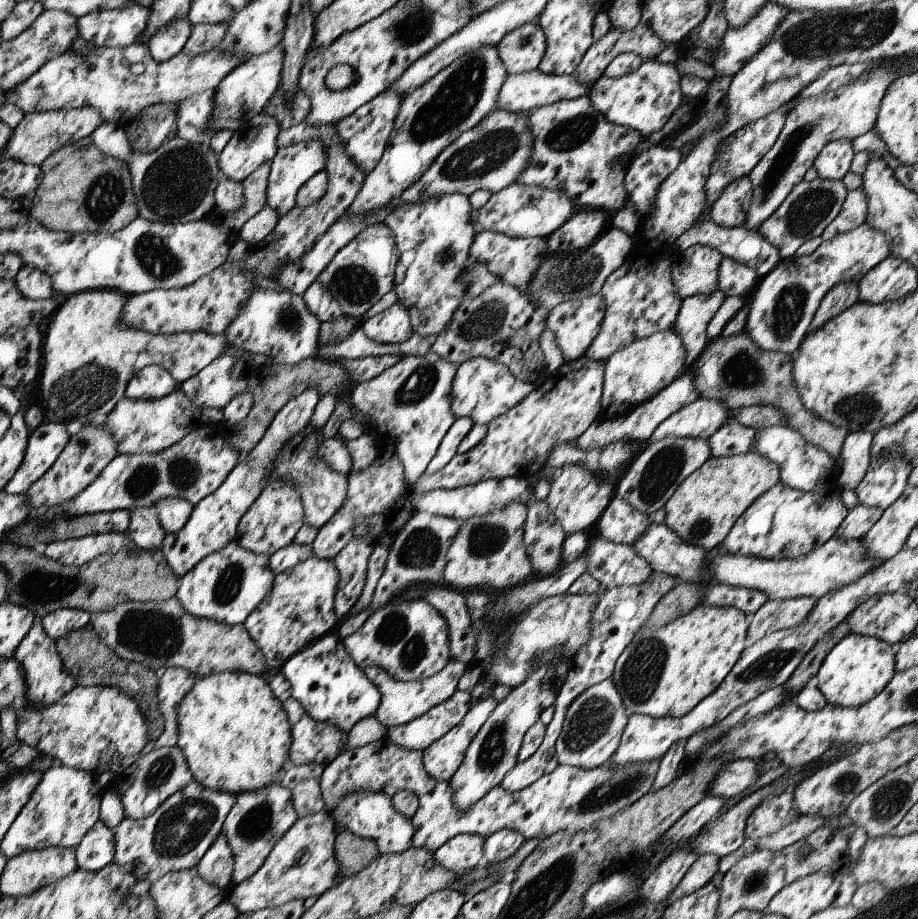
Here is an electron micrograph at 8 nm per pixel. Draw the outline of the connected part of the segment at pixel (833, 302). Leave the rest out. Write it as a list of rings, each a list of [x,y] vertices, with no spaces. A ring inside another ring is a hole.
[[[840,282],[834,286],[820,303],[816,314],[808,328],[807,334],[816,332],[818,328],[824,326],[824,322],[832,320],[834,316],[840,316],[844,310],[848,310],[858,301],[858,283],[857,282]]]

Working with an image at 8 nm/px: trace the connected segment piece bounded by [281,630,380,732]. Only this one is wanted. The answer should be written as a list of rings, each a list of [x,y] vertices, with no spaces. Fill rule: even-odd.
[[[336,630],[300,650],[286,662],[281,671],[290,681],[292,698],[303,703],[316,722],[332,722],[338,730],[350,732],[354,724],[375,716],[380,704],[380,692],[360,670],[339,639]]]

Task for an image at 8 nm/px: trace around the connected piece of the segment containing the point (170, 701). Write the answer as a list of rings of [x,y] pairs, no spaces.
[[[168,668],[160,673],[158,704],[164,716],[164,732],[156,740],[155,748],[174,747],[178,742],[178,704],[192,690],[197,677],[186,668]]]

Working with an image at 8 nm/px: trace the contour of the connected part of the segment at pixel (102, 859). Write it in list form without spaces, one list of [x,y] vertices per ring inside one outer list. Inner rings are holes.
[[[101,820],[83,838],[82,844],[75,848],[78,856],[78,868],[90,872],[102,870],[116,856],[114,830]]]

